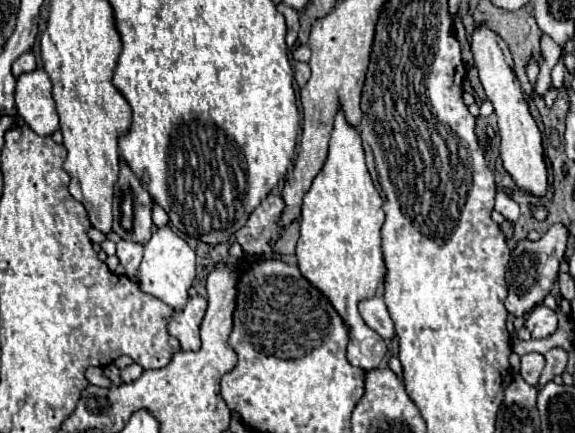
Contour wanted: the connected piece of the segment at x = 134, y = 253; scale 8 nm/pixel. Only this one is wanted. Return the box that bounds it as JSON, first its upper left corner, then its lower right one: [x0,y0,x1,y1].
[116,240,144,278]

